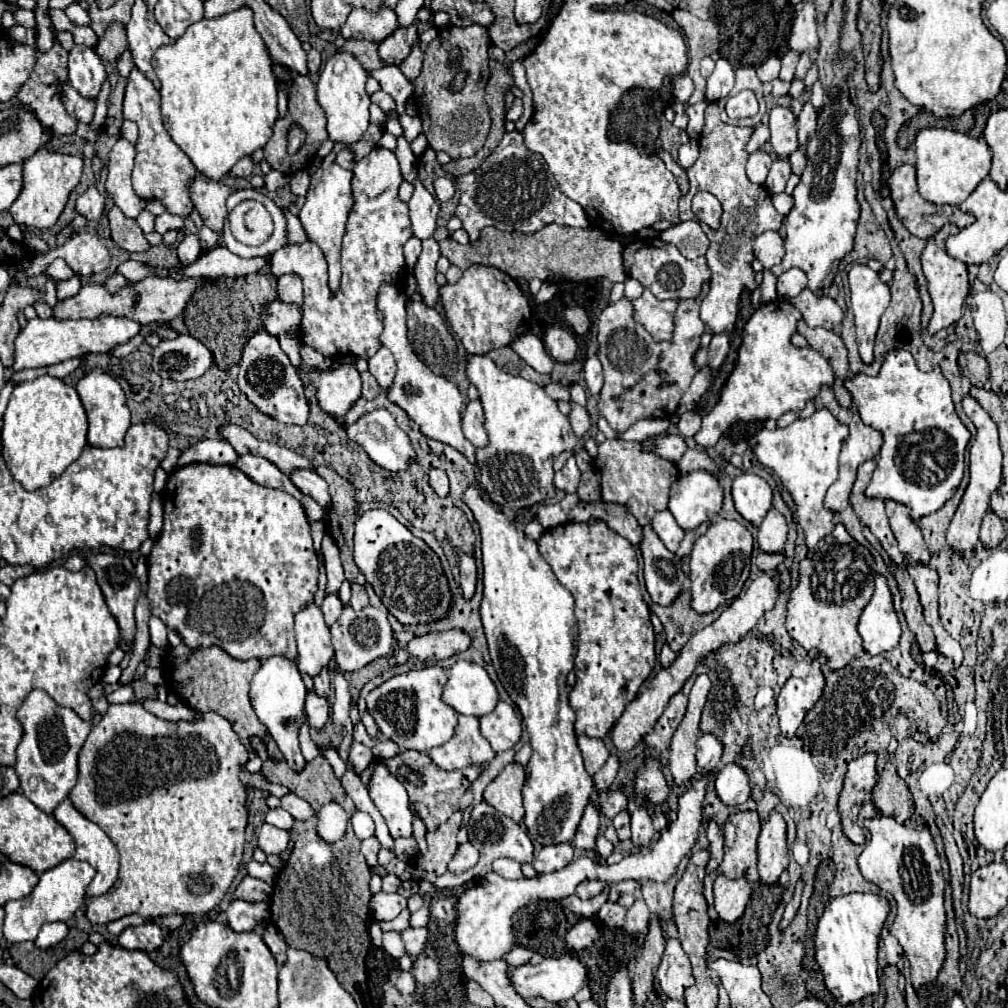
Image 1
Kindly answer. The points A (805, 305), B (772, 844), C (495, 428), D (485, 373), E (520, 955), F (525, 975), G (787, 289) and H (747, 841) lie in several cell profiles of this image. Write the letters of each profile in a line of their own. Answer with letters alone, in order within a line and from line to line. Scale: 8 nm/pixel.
A
B
C D
E
F
G
H

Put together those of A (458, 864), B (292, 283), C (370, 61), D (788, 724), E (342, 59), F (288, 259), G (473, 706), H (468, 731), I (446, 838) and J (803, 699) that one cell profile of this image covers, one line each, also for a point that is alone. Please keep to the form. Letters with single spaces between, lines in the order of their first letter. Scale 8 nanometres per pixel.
A
B
C
D J
E
F
G
H
I

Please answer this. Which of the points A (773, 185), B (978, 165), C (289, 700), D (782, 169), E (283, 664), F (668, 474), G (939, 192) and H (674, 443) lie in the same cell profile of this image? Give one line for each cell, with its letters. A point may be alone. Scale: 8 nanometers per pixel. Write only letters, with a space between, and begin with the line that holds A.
A D
B G
C E
F
H

